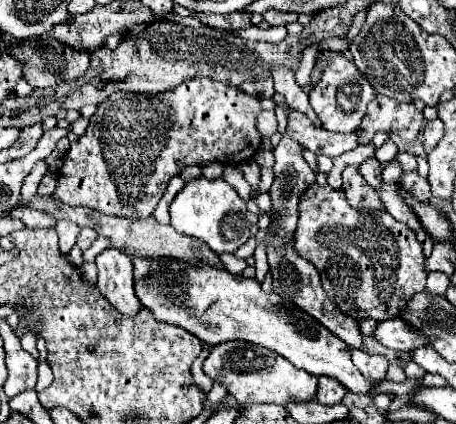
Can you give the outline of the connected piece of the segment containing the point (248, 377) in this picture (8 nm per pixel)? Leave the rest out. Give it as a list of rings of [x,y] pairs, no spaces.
[[[229,341],[229,343],[221,343],[221,345],[213,347],[209,357],[205,359],[203,369],[211,379],[219,377],[223,381],[223,385],[227,387],[227,393],[233,395],[245,407],[249,407],[253,403],[277,403],[277,405],[287,405],[289,401],[305,403],[317,395],[317,377],[305,373],[303,369],[297,369],[295,365],[289,365],[289,361],[285,361],[285,357],[281,357],[279,353],[261,349],[261,345],[249,345],[247,341]]]

